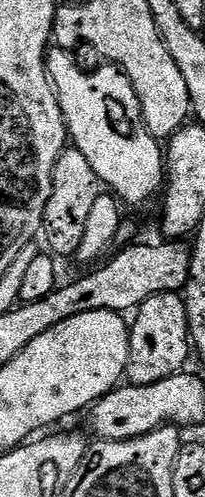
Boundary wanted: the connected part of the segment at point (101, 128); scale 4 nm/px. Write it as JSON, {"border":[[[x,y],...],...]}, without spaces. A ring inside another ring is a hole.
{"border":[[[57,47],[46,54],[46,72],[58,96],[73,148],[88,159],[99,181],[119,202],[142,205],[154,196],[157,198],[164,189],[164,149],[144,123],[140,99],[132,83],[117,67],[102,67],[106,69],[89,73],[74,62],[74,56],[73,52]]]}

